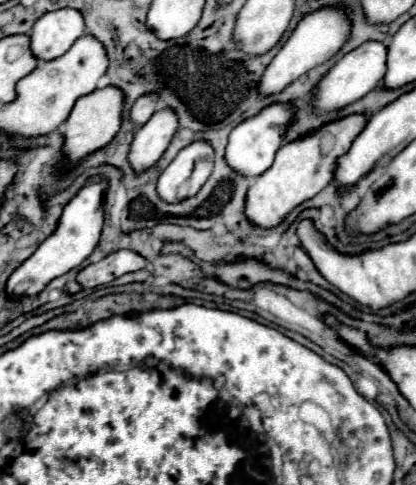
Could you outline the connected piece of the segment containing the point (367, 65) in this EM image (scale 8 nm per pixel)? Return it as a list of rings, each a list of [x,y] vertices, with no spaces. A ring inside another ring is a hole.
[[[381,41],[363,43],[359,49],[347,53],[341,61],[337,61],[337,65],[321,79],[317,89],[313,89],[317,111],[323,113],[323,111],[339,109],[361,99],[373,87],[379,85],[379,81],[383,79],[383,73],[387,73],[387,45]]]

